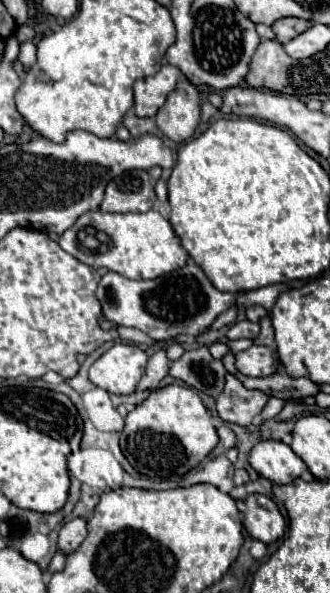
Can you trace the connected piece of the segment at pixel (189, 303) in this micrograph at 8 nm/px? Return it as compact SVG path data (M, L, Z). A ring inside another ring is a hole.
M186 264L184 268L172 272L172 280L170 276L162 276L156 278L156 282L130 280L116 272L108 272L98 282L96 298L102 306L102 314L106 320L114 322L116 326L138 328L150 338L162 340L180 334L198 336L206 332L206 328L214 322L214 318L234 304L236 294L220 292L218 288L212 286L212 282L206 278L206 274L198 264ZM154 288L156 288L156 298L154 298Z

